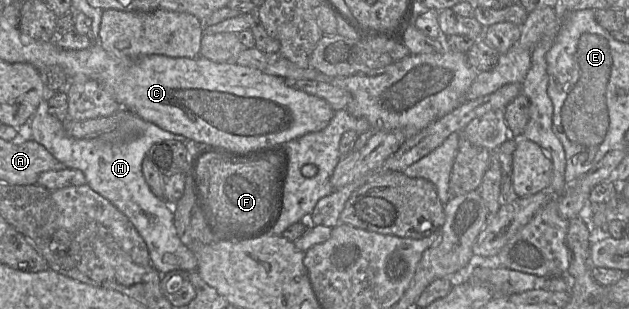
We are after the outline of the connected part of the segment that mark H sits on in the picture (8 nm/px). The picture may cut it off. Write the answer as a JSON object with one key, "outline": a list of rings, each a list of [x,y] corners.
{"outline":[[[44,100],[39,105],[29,123],[20,131],[21,136],[28,136],[30,139],[43,145],[58,161],[63,163],[66,168],[78,169],[84,173],[87,185],[102,197],[109,200],[134,225],[146,243],[151,265],[161,275],[165,275],[166,273],[175,270],[197,270],[197,259],[195,255],[182,243],[177,234],[177,230],[174,225],[173,205],[171,207],[167,201],[157,197],[151,191],[145,181],[142,171],[143,160],[147,157],[147,153],[153,145],[167,140],[177,140],[186,144],[189,139],[182,135],[166,131],[153,123],[141,119],[135,114],[131,114],[130,117],[126,117],[124,123],[122,123],[116,130],[119,131],[119,133],[128,133],[130,138],[122,142],[110,142],[108,140],[103,140],[101,137],[91,139],[73,138],[66,133],[63,123],[49,113],[47,101]]]}

